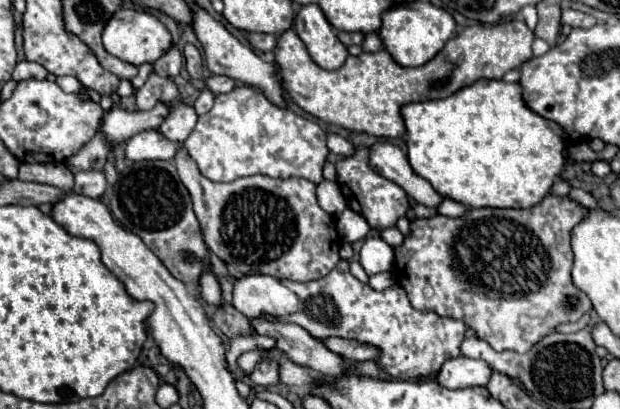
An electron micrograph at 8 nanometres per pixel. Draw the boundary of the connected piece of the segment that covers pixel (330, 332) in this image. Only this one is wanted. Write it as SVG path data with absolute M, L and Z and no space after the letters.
M339 261L331 273L309 283L281 281L269 275L241 277L233 283L233 307L249 319L263 317L265 321L301 325L319 339L343 337L375 345L381 349L379 367L397 379L435 377L447 359L459 355L467 329L463 321L413 309L401 285L385 291L371 289L349 273L347 261Z

